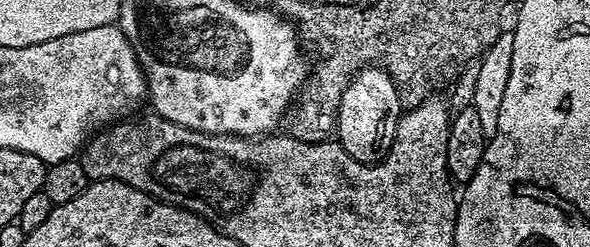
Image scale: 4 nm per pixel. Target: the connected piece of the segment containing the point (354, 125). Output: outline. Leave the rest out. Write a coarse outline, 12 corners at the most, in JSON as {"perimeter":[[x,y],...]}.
{"perimeter":[[366,66],[349,81],[336,141],[380,162],[402,113],[392,76]]}

